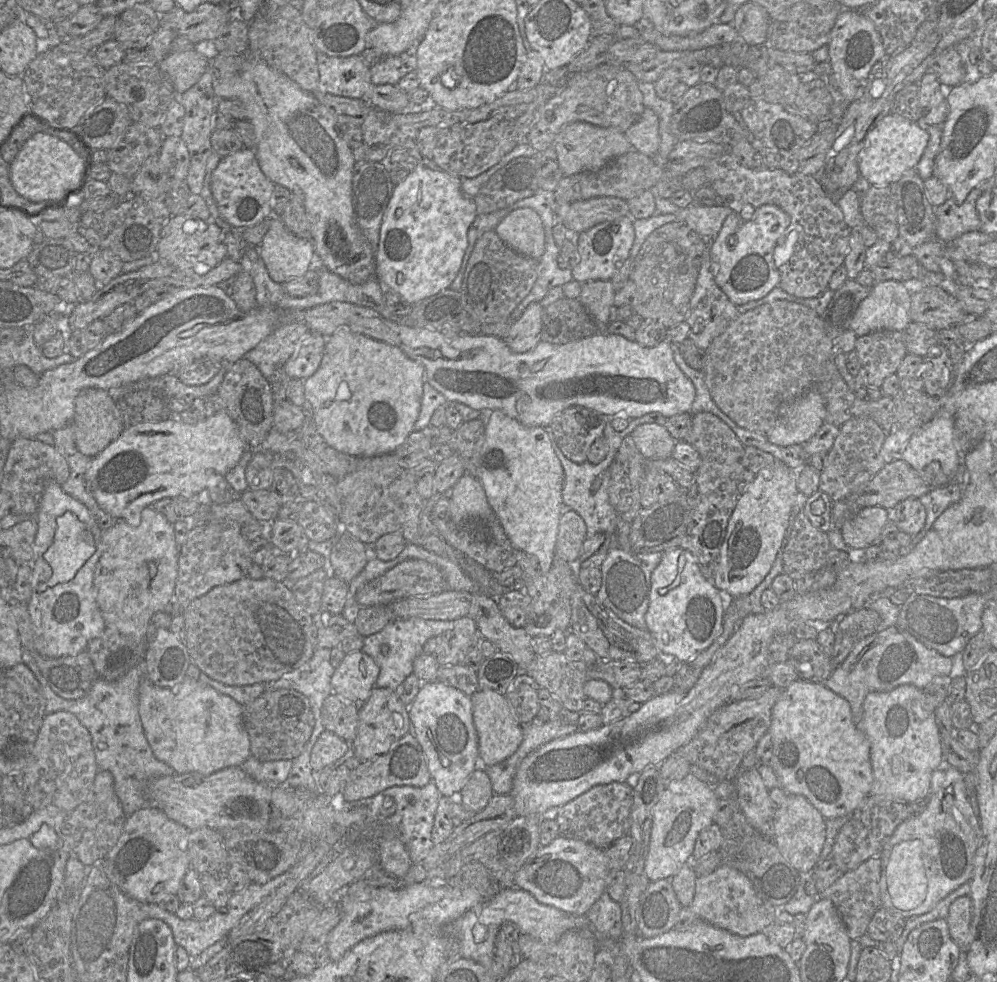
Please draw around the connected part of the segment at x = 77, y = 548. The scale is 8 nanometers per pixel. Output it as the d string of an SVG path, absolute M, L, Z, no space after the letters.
M65 512L56 522L53 543L43 554L52 568L52 575L46 583L38 584L39 592L72 580L96 551L88 527L73 513Z

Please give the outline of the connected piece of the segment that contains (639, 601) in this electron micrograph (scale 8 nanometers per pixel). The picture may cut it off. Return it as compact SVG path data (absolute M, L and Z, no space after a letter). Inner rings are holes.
M649 413L639 418L630 419L628 427L622 432L615 431L611 428L611 424L607 423L603 432L603 438L605 438L608 444L608 453L598 464L592 464L588 461L575 463L566 458L556 442L551 427L548 426L545 428L550 437L553 450L563 467L564 483L562 498L565 506L576 511L583 518L587 527L587 538L594 536L598 532L602 532L609 539L609 551L605 561L600 567L602 585L596 597L619 618L640 630L647 630L645 615L650 602L651 575L661 561L664 551L644 552L636 551L632 547L629 539L631 523L623 520L611 505L609 487L612 478L610 466L615 460L621 443L624 438L631 435L639 425L646 423L664 425L665 417L659 413ZM600 473L603 473L603 483L599 490L593 492L591 490L592 483Z

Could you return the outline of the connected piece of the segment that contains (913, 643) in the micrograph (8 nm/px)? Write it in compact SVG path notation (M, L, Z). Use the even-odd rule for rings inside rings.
M892 626L858 642L844 662L834 667L824 685L849 702L853 722L861 727L863 703L868 693L888 692L907 684L923 689L935 677L948 676L952 664L952 657L941 655L917 641L908 632Z

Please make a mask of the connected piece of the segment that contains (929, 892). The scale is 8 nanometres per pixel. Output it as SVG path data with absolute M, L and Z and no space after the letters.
M953 766L945 771L934 771L927 807L920 814L911 815L903 821L879 855L883 862L880 880L882 907L905 919L931 911L948 894L970 882L974 854L981 839L980 821L966 794L964 774Z

